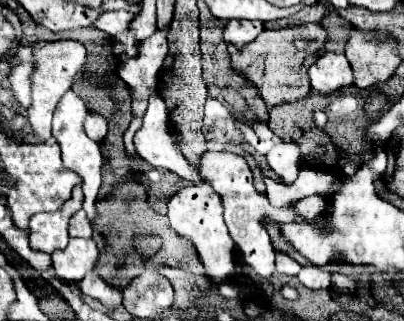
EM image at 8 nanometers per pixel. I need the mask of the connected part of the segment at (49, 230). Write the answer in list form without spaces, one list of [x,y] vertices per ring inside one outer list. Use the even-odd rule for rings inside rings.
[[[82,182],[74,188],[72,198],[56,212],[42,212],[30,220],[30,246],[52,254],[68,244],[68,222],[82,208]]]

